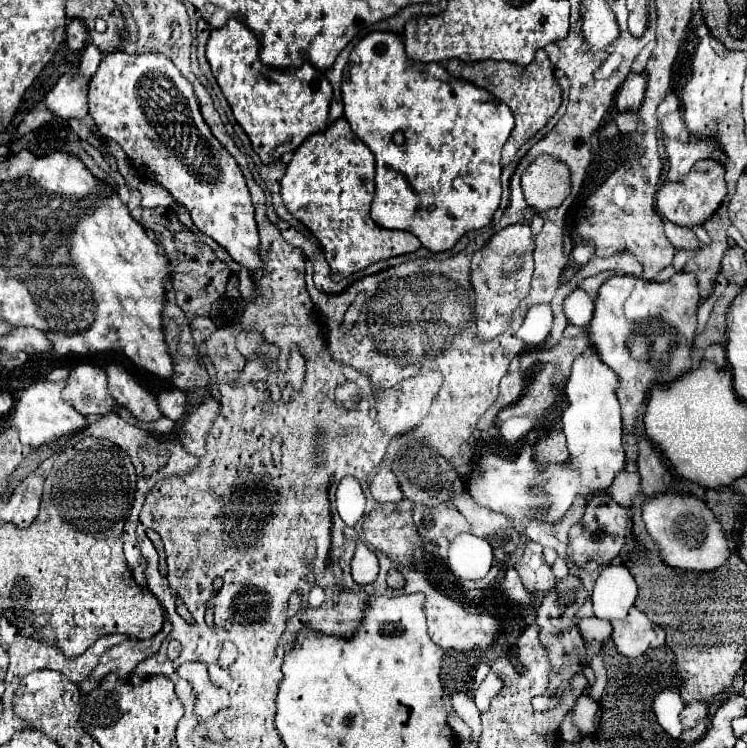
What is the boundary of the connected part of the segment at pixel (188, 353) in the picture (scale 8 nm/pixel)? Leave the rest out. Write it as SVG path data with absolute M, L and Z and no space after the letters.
M166 301L164 335L174 361L172 385L182 391L206 387L210 379L206 367L198 361L198 353L194 349L194 339L188 325L190 321L186 319L184 311L174 301Z

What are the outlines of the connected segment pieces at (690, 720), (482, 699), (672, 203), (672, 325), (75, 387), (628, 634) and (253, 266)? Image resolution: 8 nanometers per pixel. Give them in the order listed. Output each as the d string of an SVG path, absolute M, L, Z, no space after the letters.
M690 703L688 707L684 707L684 711L680 715L680 721L682 721L684 731L696 727L698 721L702 721L706 717L706 713L708 713L708 707L702 705L702 703Z
M490 671L490 673L484 677L484 681L480 683L478 691L476 691L476 697L474 697L476 707L478 707L480 711L486 711L488 705L490 705L490 701L492 701L492 697L496 697L496 695L500 693L502 685L504 685L502 679L500 679L494 671Z
M704 159L704 161L698 161L682 181L664 183L656 197L656 207L658 207L660 215L682 227L704 225L716 213L716 209L722 205L722 201L726 197L724 173L726 171L724 171L722 163L718 163L714 159Z
M676 273L666 283L614 275L598 289L588 335L600 361L618 375L616 397L622 405L624 425L630 431L634 431L636 411L642 407L650 387L666 385L690 369L698 303L698 283L692 273Z
M76 365L66 379L64 399L70 401L82 415L102 417L116 411L116 399L108 391L106 371L96 365Z
M636 607L630 609L626 619L612 621L614 645L626 657L640 657L654 639L654 629L650 619L638 611Z
M160 53L106 55L92 77L88 91L88 109L100 135L116 141L124 149L128 161L142 179L150 179L166 187L170 195L190 211L194 225L202 233L212 237L218 245L222 245L236 263L250 271L250 275L256 275L260 271L260 235L254 221L254 205L250 201L242 171L236 165L234 157L222 147L222 143L212 135L210 127L204 123L192 85L168 57Z

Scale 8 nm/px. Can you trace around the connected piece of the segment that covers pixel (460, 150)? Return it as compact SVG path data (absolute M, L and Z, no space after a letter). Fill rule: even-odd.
M372 31L354 47L354 51L350 53L350 75L342 83L342 101L344 101L344 115L346 115L352 131L372 149L374 157L376 157L376 195L374 195L374 201L372 201L370 215L380 227L414 233L428 251L440 253L440 251L452 249L464 233L474 231L474 229L482 229L492 221L492 215L498 209L500 195L502 195L502 189L500 189L500 171L502 171L500 151L502 151L504 143L508 141L510 131L514 129L514 117L512 117L506 103L498 101L492 93L488 93L482 87L476 87L470 81L452 77L440 63L420 63L420 61L408 59L408 55L404 51L402 37L392 33L392 31ZM398 131L404 135L402 145L394 143L394 135Z

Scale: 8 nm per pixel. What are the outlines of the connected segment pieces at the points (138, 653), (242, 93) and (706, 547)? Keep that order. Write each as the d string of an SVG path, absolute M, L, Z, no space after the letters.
M168 617L164 621L164 627L158 631L158 635L154 635L152 639L146 641L138 641L138 639L128 639L126 643L120 643L112 649L108 649L106 653L102 653L100 663L96 665L96 669L92 671L90 677L104 677L108 673L118 673L118 675L128 675L140 661L148 659L150 655L154 655L162 641L168 637L170 633L170 623Z
M230 19L224 27L212 29L206 43L206 57L212 73L232 107L240 127L252 141L252 149L262 163L274 163L284 153L292 153L300 143L328 125L328 109L332 101L332 85L322 71L304 61L296 69L264 67L258 57L258 39L238 19Z
M678 493L644 497L642 519L646 523L646 531L658 545L662 561L668 567L686 571L716 571L730 557L730 547L722 523L716 523L716 517L708 509L708 505L696 497Z

